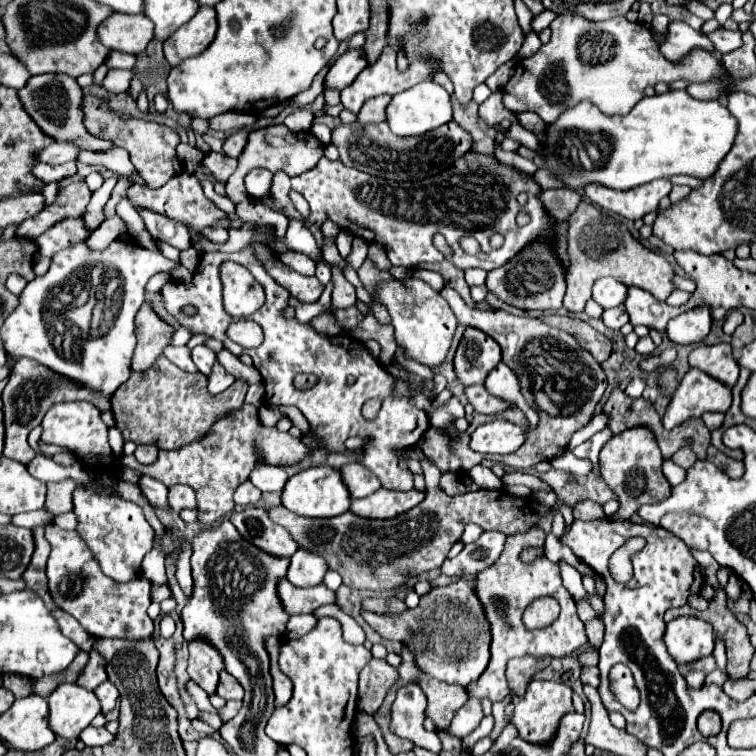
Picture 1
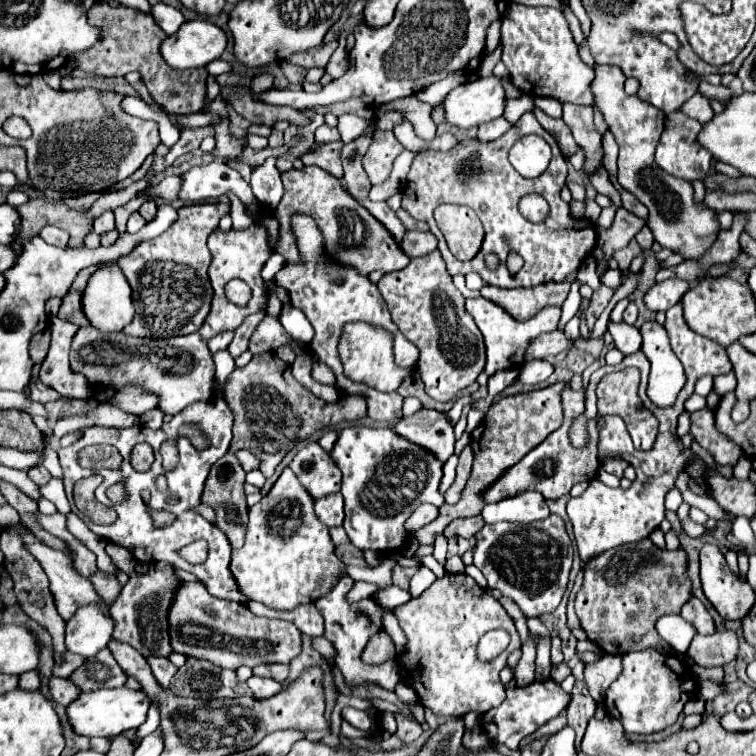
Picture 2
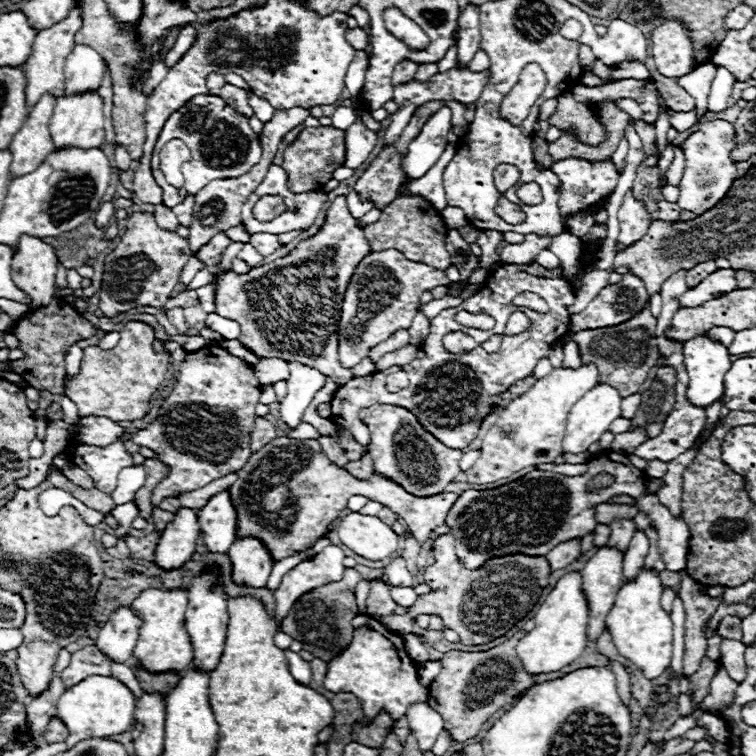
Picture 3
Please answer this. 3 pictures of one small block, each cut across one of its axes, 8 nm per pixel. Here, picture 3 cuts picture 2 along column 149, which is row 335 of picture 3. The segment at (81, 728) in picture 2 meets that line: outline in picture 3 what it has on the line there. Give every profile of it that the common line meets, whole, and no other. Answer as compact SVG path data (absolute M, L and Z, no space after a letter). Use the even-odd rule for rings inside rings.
M708 332L684 342L684 366L690 376L688 400L708 406L724 394L724 374L732 366L728 348L708 338Z

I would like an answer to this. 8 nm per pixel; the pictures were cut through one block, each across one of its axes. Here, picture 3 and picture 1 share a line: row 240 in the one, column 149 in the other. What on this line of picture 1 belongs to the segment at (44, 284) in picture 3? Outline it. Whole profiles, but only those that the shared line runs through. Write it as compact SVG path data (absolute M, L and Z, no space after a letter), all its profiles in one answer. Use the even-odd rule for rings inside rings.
M114 12L100 24L98 36L110 50L142 54L154 38L154 24L144 14Z

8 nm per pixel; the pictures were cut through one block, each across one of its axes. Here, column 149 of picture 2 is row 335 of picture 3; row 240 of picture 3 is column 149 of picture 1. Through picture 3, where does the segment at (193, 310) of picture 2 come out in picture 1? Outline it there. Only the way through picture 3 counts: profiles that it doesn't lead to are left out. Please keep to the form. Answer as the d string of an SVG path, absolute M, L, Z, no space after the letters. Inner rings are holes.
M144 302L140 312L136 314L136 338L138 346L132 356L132 370L144 372L148 370L158 356L162 356L162 350L170 344L174 334L174 328L166 324L150 306L150 302Z

